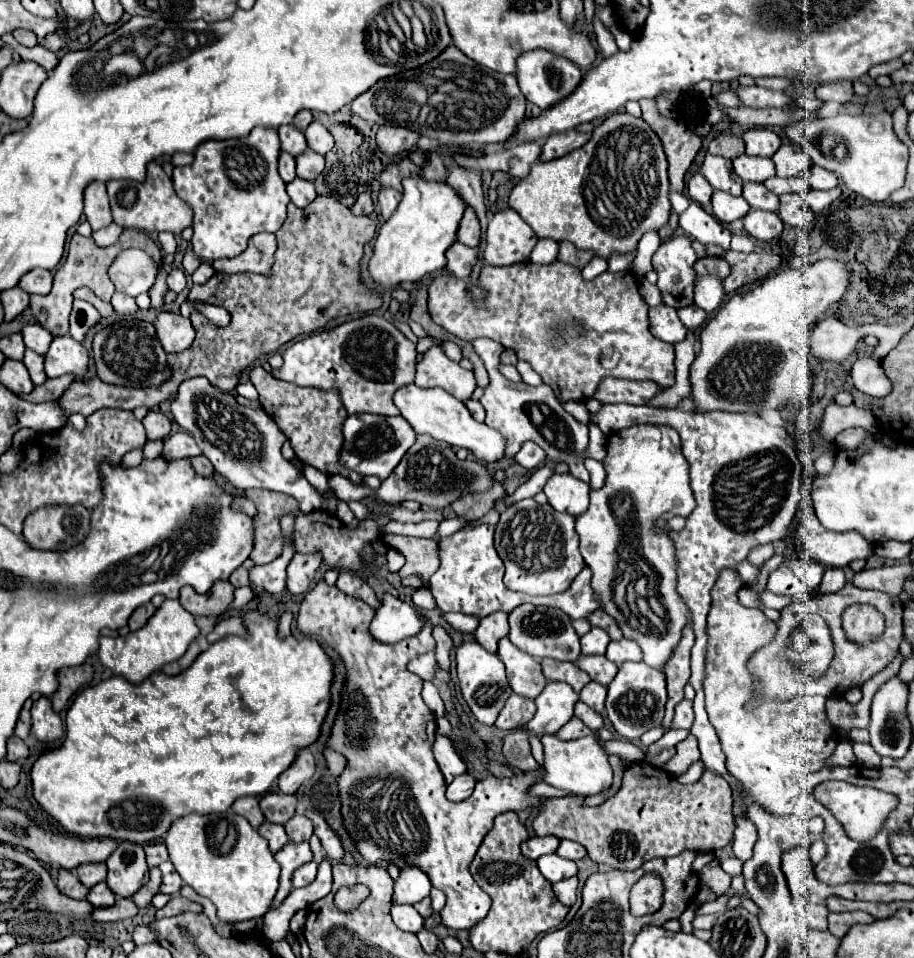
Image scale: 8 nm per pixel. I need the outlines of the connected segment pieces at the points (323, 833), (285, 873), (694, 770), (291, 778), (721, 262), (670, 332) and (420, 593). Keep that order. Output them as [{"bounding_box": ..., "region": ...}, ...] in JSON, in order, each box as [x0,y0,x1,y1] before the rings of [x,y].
[{"bounding_box":[306,812,344,860],"region":[[[306,812],[306,816],[314,822],[314,832],[322,842],[324,852],[328,854],[328,858],[332,860],[342,860],[344,858],[344,848],[340,842],[340,836],[328,826],[328,822],[318,814],[318,812]]]},{"bounding_box":[274,842,312,906],"region":[[[300,842],[300,844],[286,844],[280,852],[274,854],[276,862],[282,866],[282,876],[280,876],[280,890],[274,898],[274,906],[282,902],[284,896],[288,896],[288,890],[292,888],[292,872],[296,868],[300,868],[302,864],[312,860],[312,850],[308,846],[308,842]]]},{"bounding_box":[675,760,704,784],"region":[[[698,760],[684,774],[676,776],[675,779],[681,784],[693,784],[699,780],[703,771],[704,764],[701,760]]]},{"bounding_box":[278,750,316,794],"region":[[[302,750],[298,754],[298,758],[294,760],[296,764],[292,764],[286,772],[280,774],[278,782],[280,782],[280,792],[284,794],[296,794],[298,788],[302,786],[302,782],[306,782],[308,778],[312,778],[316,764],[314,764],[314,756],[310,754],[310,750]]]},{"bounding_box":[694,256,730,278],"region":[[[708,256],[700,258],[694,268],[698,272],[698,278],[704,276],[704,274],[716,274],[720,278],[726,278],[730,274],[730,266],[724,258],[708,258]]]},{"bounding_box":[650,306,686,344],"region":[[[656,306],[650,308],[650,332],[670,344],[682,342],[686,338],[686,328],[680,324],[680,318],[674,308],[670,306]]]},{"bounding_box":[412,590,436,610],"region":[[[416,590],[416,592],[412,594],[412,602],[414,602],[414,606],[420,608],[420,610],[434,610],[434,608],[436,608],[434,598],[430,596],[428,590]]]}]

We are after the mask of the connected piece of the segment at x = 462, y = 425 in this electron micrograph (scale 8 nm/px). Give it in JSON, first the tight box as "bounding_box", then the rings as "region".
{"bounding_box":[394,384,506,464],"region":[[[416,384],[404,386],[394,394],[394,404],[398,406],[400,414],[408,420],[408,424],[414,428],[416,434],[430,434],[436,440],[454,444],[454,448],[466,448],[482,464],[494,464],[494,462],[506,458],[504,436],[500,436],[500,432],[488,428],[484,422],[476,422],[470,416],[464,402],[456,400],[442,388],[418,388]]]}

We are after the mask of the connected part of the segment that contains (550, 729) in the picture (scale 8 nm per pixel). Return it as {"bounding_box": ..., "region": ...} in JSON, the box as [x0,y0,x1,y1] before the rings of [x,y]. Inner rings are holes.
{"bounding_box":[526,682,578,736],"region":[[[548,682],[534,702],[538,710],[526,724],[526,730],[536,736],[556,734],[574,716],[578,694],[564,682]]]}

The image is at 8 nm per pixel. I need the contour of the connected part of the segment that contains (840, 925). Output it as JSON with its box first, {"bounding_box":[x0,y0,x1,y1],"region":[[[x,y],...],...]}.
{"bounding_box":[828,912,874,938],"region":[[[842,912],[842,914],[830,914],[828,916],[828,930],[836,938],[844,938],[844,934],[850,930],[854,924],[868,924],[874,918],[868,912]]]}

